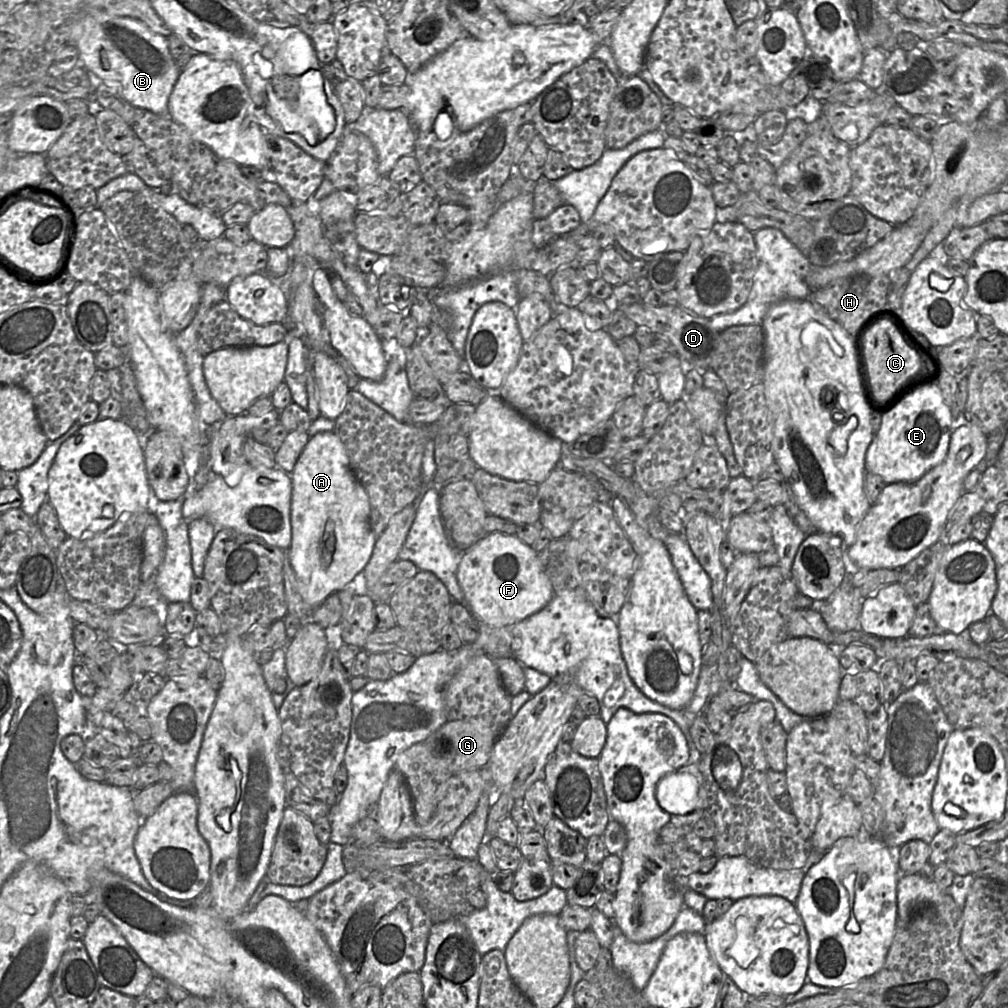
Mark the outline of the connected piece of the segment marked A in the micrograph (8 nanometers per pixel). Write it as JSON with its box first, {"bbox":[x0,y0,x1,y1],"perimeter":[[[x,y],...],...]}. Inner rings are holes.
{"bbox":[291,431,377,608],"perimeter":[[[334,431],[319,432],[309,438],[291,472],[291,479],[291,566],[304,602],[317,608],[328,596],[338,593],[359,573],[363,573],[372,556],[377,536],[369,521],[369,497],[350,466],[343,442]]]}

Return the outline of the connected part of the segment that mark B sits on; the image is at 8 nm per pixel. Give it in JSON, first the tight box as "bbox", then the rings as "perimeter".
{"bbox":[69,10,180,115],"perimeter":[[[91,10],[74,22],[69,44],[73,44],[79,52],[79,65],[96,81],[115,88],[135,108],[157,115],[169,115],[169,98],[180,73],[170,54],[166,37],[133,18]]]}

